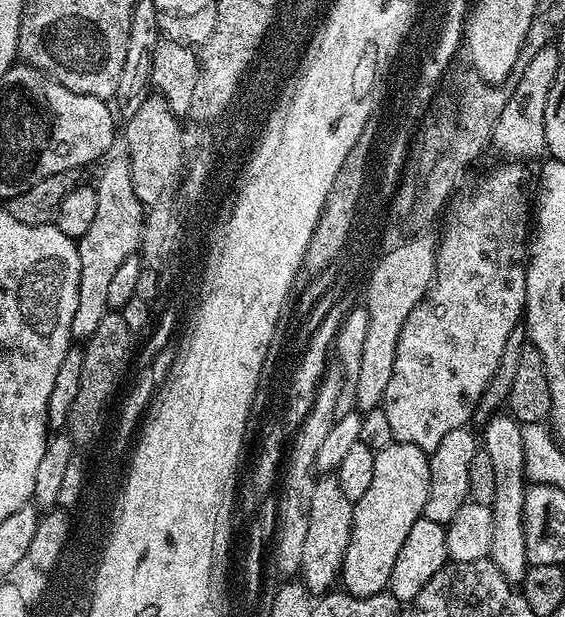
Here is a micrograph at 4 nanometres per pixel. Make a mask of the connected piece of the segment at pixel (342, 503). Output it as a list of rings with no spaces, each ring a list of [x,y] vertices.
[[[324,474],[317,479],[314,486],[314,498],[311,499],[309,525],[306,542],[302,545],[299,579],[309,592],[324,594],[333,587],[332,584],[341,579],[340,568],[344,564],[346,546],[352,533],[352,510],[354,504],[342,494],[342,486],[336,481],[335,475]]]

